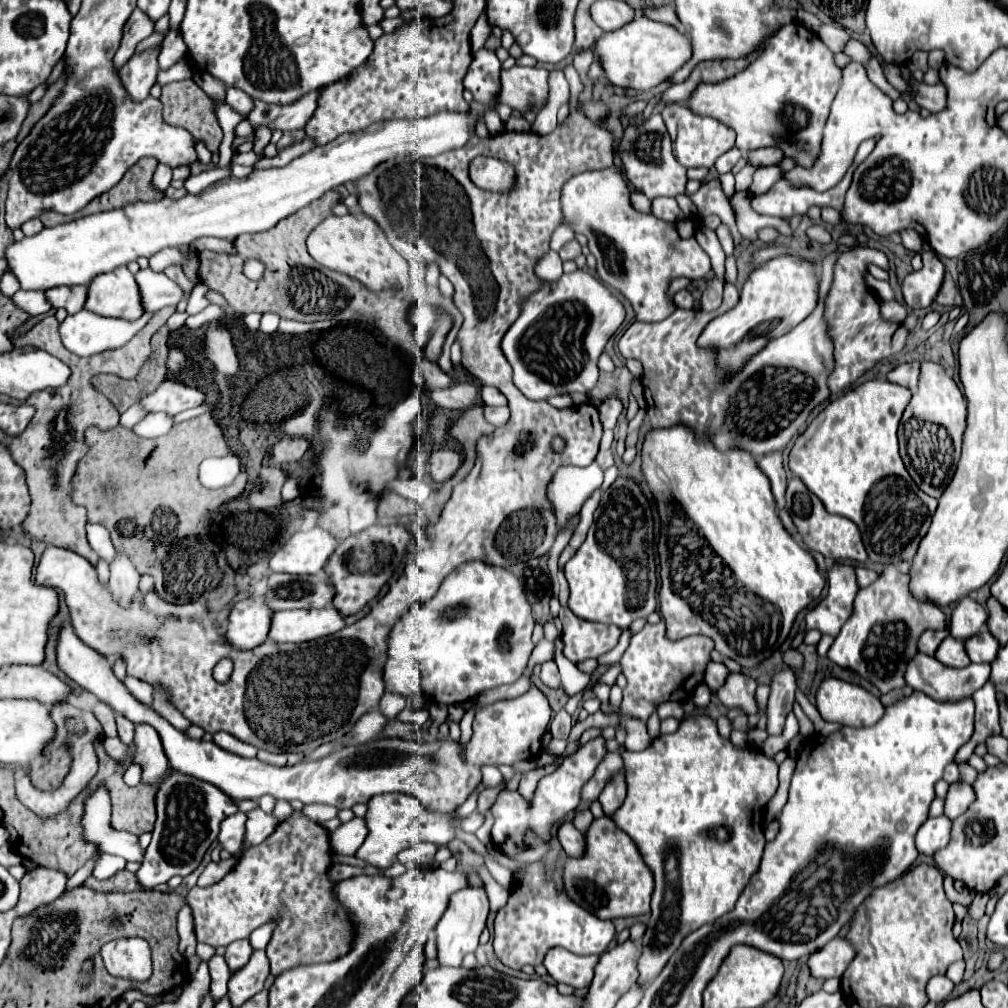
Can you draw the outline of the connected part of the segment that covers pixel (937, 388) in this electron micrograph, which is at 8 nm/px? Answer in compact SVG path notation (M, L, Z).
M930 361L922 363L920 385L918 385L918 391L914 393L912 401L908 403L908 407L904 411L902 425L908 423L912 417L916 417L920 421L930 421L930 423L942 425L950 433L954 447L962 445L962 431L966 427L966 399L964 399L962 391L958 389L958 385L952 381L952 377L948 377L946 371L938 363L930 363Z

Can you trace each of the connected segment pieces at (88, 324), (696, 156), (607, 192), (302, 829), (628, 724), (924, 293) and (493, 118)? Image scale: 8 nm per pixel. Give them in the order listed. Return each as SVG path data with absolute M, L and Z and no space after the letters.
M82 309L76 315L68 315L60 323L60 337L62 337L62 343L66 345L66 349L76 353L78 357L90 357L90 355L104 353L108 349L122 347L126 341L130 341L136 335L136 331L140 331L148 323L153 315L154 313L145 313L138 321L124 321L124 319L102 317L102 315L96 315L88 309Z
M678 103L664 107L662 117L664 117L668 133L672 137L672 153L676 157L676 161L680 165L684 165L686 169L688 167L706 167L706 169L710 169L710 167L714 167L714 163L720 155L724 155L728 149L734 147L736 133L732 129L728 129L726 123L722 123L714 117L694 115L690 109L686 109Z
M616 165L602 169L602 171L586 171L586 173L572 177L562 189L562 213L564 213L566 225L570 225L576 233L584 233L588 237L588 247L598 261L598 277L606 285L620 291L630 301L638 321L656 323L656 321L666 319L670 313L674 313L674 301L668 297L668 287L672 279L690 277L696 281L704 277L706 273L710 273L712 269L710 257L702 251L696 237L678 239L674 223L658 219L654 215L640 213L632 207L630 185L622 169L618 169Z
M296 811L290 819L282 821L276 827L276 831L266 839L266 843L260 843L258 847L250 847L222 881L208 887L190 889L190 893L186 895L186 903L192 909L198 943L208 943L212 947L222 947L222 945L226 947L236 939L250 937L250 933L256 927L264 925L272 917L280 917L278 927L274 929L272 939L266 947L272 975L280 975L282 971L296 965L314 963L314 961L332 961L340 957L350 949L352 929L350 923L338 913L338 905L332 899L334 883L328 879L330 865L332 861L330 861L328 831L322 829L322 825L304 817L300 811Z
M628 719L628 721L620 721L626 731L628 731L628 737L626 737L626 749L628 751L642 751L644 747L648 747L648 743L652 741L646 733L646 725L636 721L636 719Z
M920 251L920 255L922 255L924 267L920 271L912 271L910 275L906 275L906 279L902 283L904 299L906 299L908 307L912 307L912 309L928 307L936 299L936 295L944 283L944 265L936 257L936 253Z
M488 111L484 116L485 124L491 135L497 135L504 131L504 125L495 111Z

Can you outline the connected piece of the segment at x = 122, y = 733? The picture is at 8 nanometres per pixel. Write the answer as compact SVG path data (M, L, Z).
M126 717L116 719L116 725L118 725L118 737L124 743L132 743L132 739L134 739L134 725Z

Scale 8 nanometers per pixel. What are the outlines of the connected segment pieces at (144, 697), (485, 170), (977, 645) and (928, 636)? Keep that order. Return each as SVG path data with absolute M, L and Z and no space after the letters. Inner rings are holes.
M126 677L124 681L126 689L142 703L146 703L146 707L152 707L152 693L154 693L154 687L150 683L144 683L140 679L134 679L134 677Z
M476 157L469 165L469 176L472 182L485 191L506 191L512 189L514 171L492 157Z
M986 627L978 635L966 639L964 645L972 663L988 663L988 665L994 661L1000 649L998 641L992 637L992 633Z
M944 629L944 631L924 631L922 637L920 637L920 641L918 641L918 651L926 653L926 655L934 655L936 649L938 649L938 645L940 645L948 635L950 635L948 629Z

